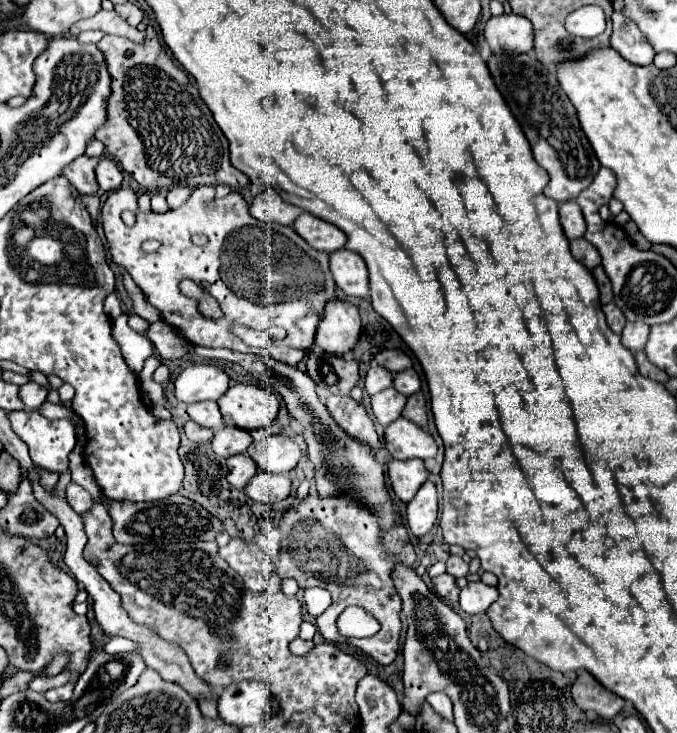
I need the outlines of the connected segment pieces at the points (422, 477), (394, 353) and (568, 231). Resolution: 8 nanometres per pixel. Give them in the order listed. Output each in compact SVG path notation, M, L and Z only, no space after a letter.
M391 460L387 474L397 498L405 504L411 502L421 484L429 480L423 460Z
M383 350L375 356L375 362L381 364L383 368L387 368L391 374L397 374L405 368L411 368L411 358L401 350Z
M571 200L567 204L559 204L559 216L561 216L563 232L569 240L581 238L585 234L585 218L575 200Z

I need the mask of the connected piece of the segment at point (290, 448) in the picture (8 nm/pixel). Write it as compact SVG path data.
M269 434L261 442L253 442L247 452L259 468L273 474L289 474L301 456L301 448L283 434Z

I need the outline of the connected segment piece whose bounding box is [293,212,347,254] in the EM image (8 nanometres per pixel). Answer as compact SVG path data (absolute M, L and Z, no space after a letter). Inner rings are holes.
M303 212L295 220L293 228L309 246L313 246L315 250L323 250L327 254L343 248L345 240L347 240L347 236L337 226L333 226L313 214L307 214L307 212Z

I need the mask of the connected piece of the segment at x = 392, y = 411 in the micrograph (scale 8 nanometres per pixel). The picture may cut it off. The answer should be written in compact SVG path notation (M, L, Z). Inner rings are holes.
M387 388L375 396L371 396L373 414L377 416L381 426L389 426L393 420L397 420L405 406L405 396L399 394L395 388Z

